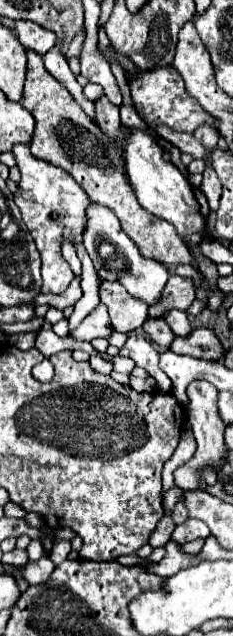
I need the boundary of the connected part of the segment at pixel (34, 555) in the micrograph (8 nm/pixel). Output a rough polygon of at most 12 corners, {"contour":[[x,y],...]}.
{"contour":[[33,539],[27,547],[29,561],[47,557],[41,539]]}

